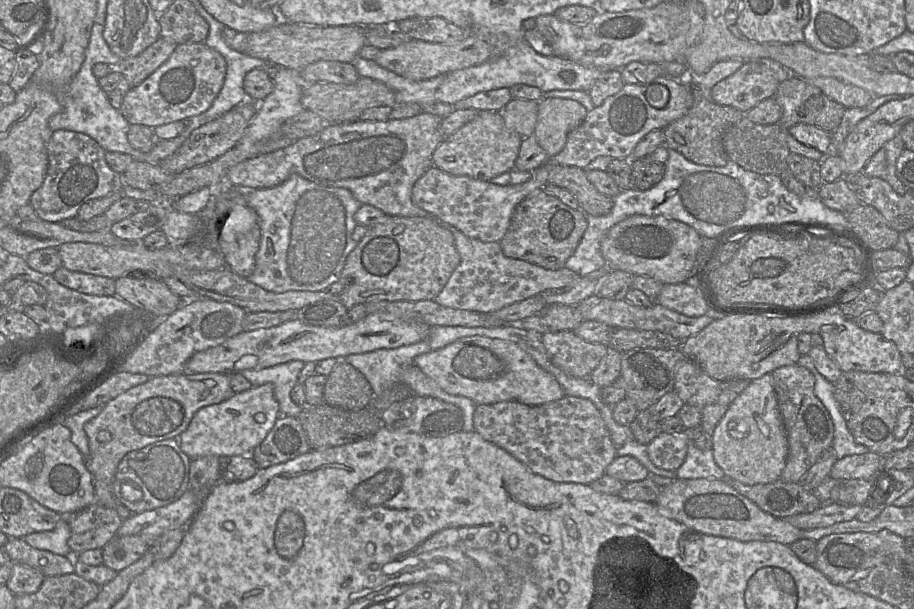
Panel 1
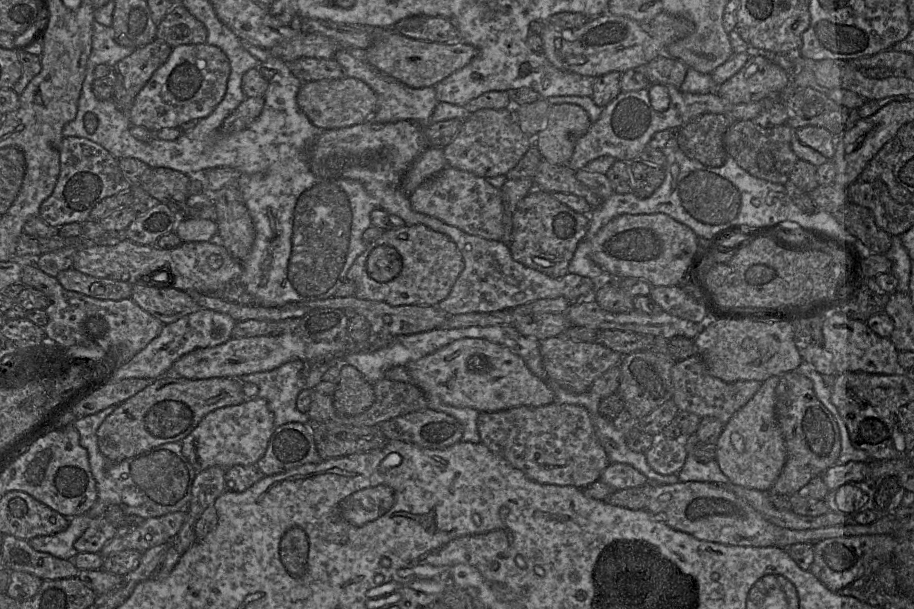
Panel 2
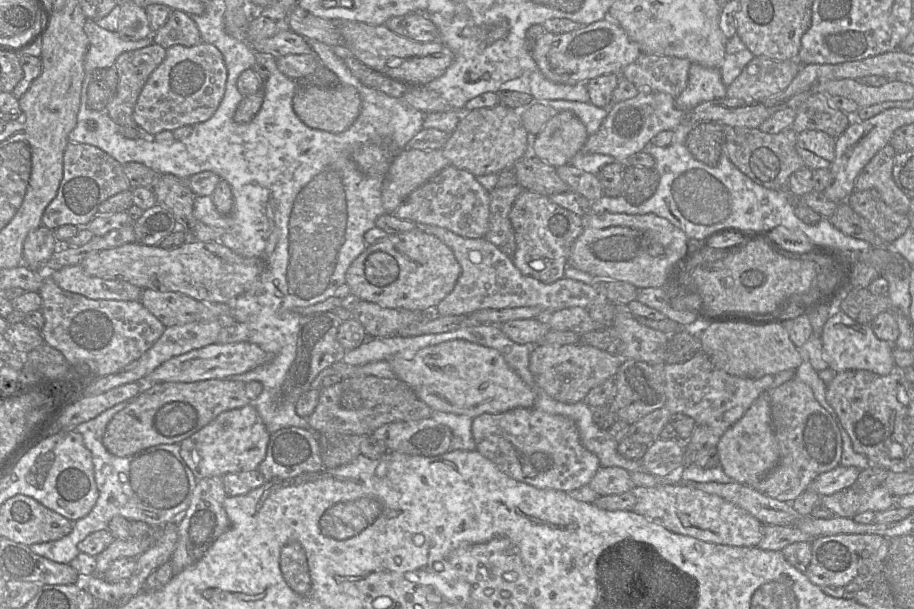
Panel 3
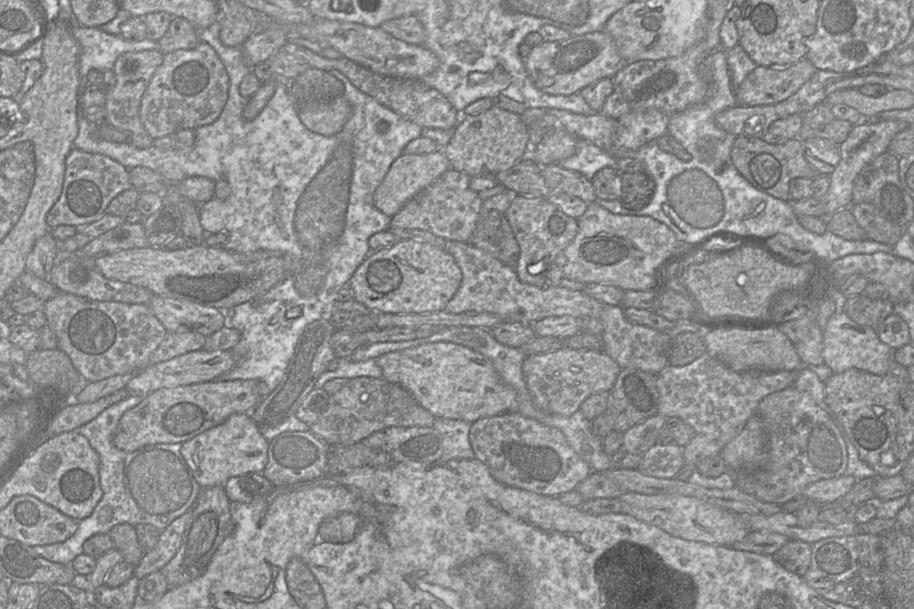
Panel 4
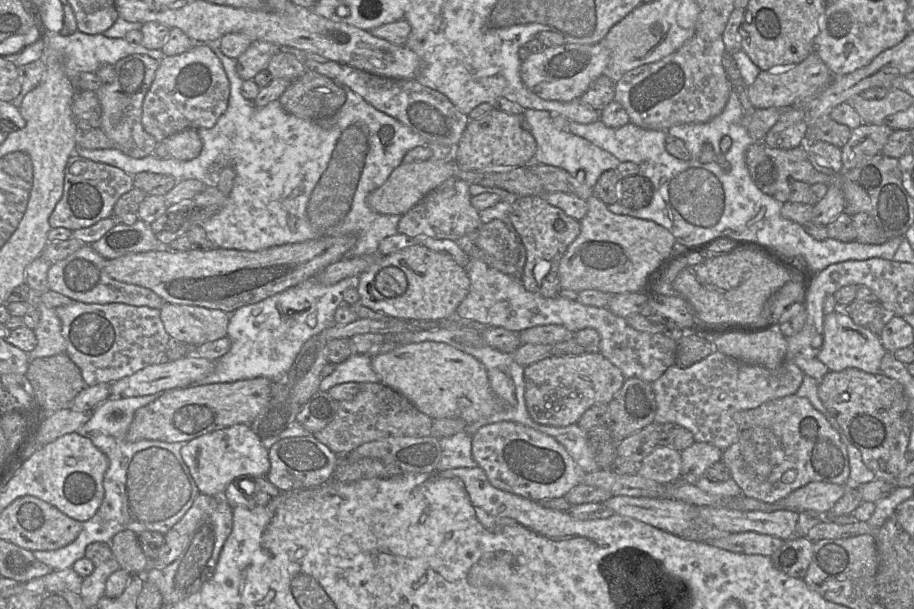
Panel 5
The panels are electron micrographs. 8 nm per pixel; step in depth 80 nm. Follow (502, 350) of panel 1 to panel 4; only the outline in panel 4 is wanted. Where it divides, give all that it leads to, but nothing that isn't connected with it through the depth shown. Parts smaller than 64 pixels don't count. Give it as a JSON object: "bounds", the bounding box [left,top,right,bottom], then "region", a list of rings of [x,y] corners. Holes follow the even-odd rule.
{"bounds":[376,342,517,423],"region":[[[453,342],[426,343],[416,347],[389,352],[376,358],[383,379],[396,383],[407,391],[436,418],[465,420],[470,423],[484,417],[517,412],[515,390],[499,376],[492,361],[485,355]]]}

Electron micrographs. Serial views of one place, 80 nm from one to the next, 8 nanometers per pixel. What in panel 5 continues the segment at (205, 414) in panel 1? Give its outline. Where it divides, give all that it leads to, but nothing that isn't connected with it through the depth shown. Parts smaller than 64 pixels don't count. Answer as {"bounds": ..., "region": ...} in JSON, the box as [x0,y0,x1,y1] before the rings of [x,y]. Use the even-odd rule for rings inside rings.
{"bounds":[180,424,270,496],"region":[[[236,424],[192,439],[183,443],[180,453],[200,493],[209,496],[223,496],[228,484],[240,476],[264,477],[270,469],[268,449],[247,424]]]}

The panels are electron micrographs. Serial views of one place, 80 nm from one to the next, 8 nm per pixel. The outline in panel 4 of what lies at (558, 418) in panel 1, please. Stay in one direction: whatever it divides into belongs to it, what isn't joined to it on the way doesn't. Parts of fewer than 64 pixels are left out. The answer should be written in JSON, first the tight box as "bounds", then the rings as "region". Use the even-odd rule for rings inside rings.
{"bounds":[469,412,592,497],"region":[[[519,412],[478,419],[471,425],[469,439],[475,457],[489,468],[496,481],[510,487],[557,497],[574,490],[592,473],[589,464],[570,447],[559,429]]]}

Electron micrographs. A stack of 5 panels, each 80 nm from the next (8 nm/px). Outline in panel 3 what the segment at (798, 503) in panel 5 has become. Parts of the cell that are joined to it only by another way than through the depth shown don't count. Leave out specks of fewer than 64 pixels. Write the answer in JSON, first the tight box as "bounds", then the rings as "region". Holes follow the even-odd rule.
{"bounds":[808,466,861,497],"region":[[[837,466],[836,468],[818,475],[808,489],[821,497],[832,495],[849,488],[857,481],[861,470],[856,467]]]}

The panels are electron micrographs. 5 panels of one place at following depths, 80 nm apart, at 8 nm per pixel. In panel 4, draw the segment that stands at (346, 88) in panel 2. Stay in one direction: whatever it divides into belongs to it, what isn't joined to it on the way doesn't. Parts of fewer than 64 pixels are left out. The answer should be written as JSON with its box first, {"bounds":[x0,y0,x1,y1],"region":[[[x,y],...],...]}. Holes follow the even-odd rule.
{"bounds":[298,96,352,136],"region":[[[343,96],[298,105],[298,115],[303,125],[324,136],[331,136],[341,131],[352,113],[352,106]]]}

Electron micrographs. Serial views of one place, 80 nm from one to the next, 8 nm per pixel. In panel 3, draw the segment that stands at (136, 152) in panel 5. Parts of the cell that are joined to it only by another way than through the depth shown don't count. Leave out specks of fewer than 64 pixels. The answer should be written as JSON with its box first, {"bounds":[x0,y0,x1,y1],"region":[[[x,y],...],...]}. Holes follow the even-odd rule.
{"bounds":[105,43,167,129],"region":[[[152,43],[144,48],[122,53],[114,62],[118,75],[115,94],[105,110],[118,126],[138,129],[133,119],[137,98],[151,73],[163,62],[167,49]]]}

